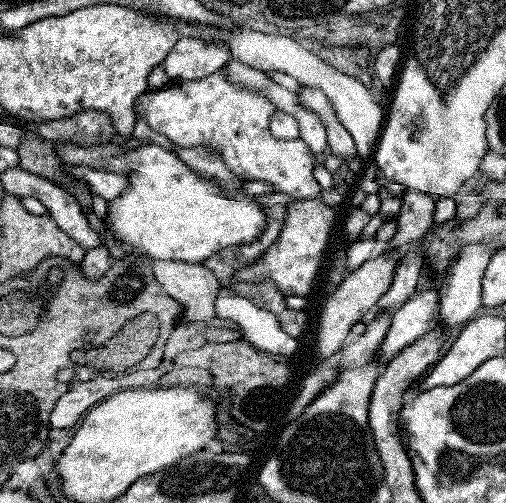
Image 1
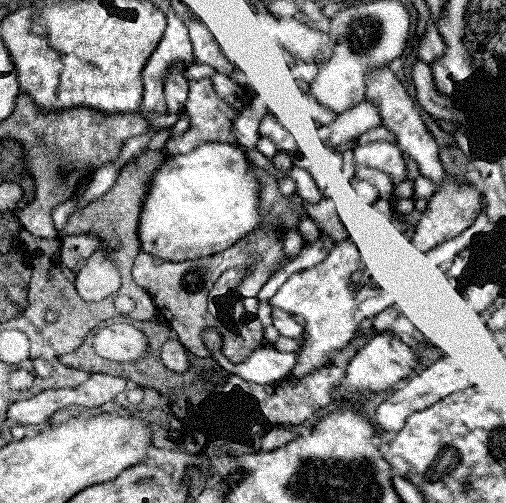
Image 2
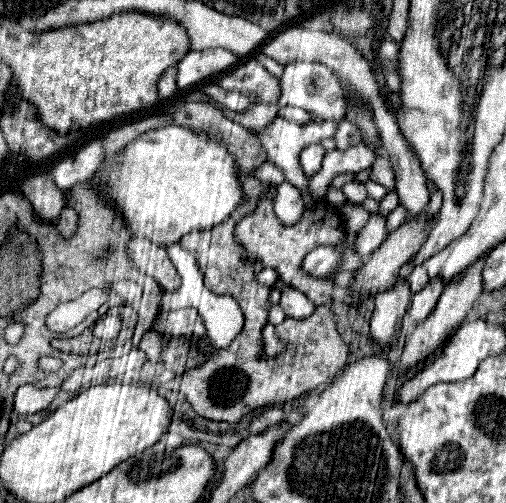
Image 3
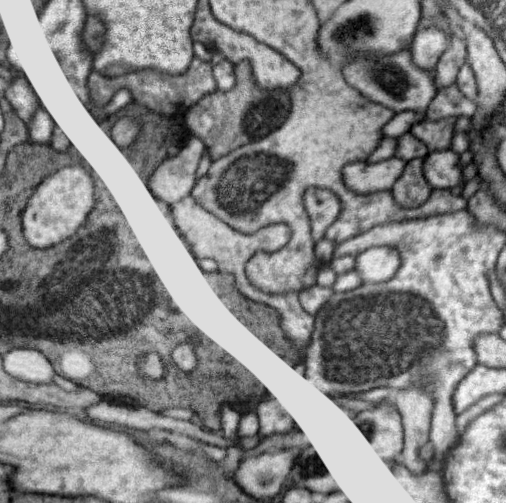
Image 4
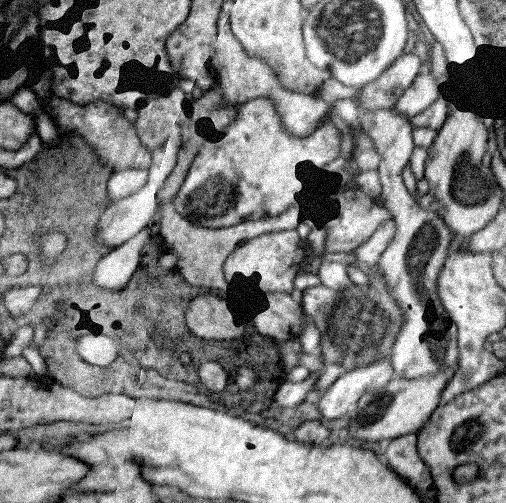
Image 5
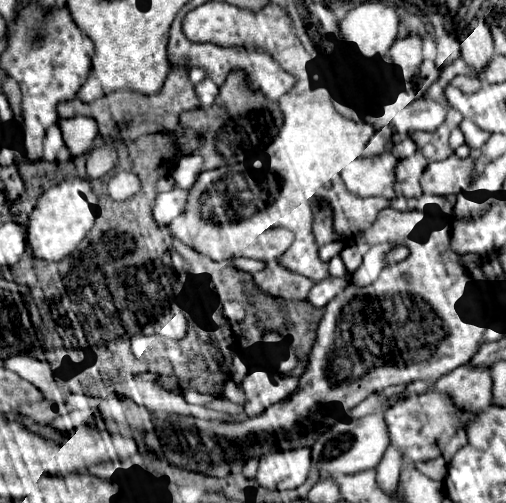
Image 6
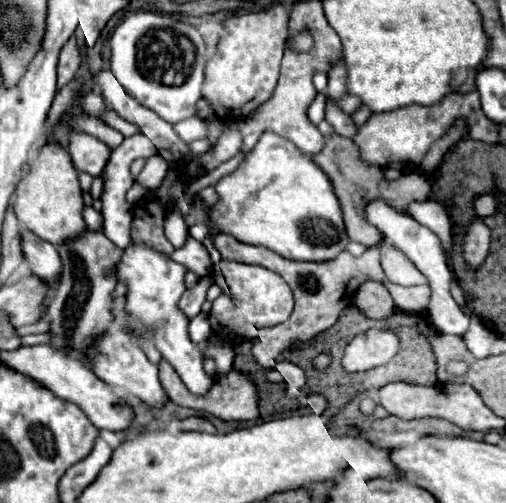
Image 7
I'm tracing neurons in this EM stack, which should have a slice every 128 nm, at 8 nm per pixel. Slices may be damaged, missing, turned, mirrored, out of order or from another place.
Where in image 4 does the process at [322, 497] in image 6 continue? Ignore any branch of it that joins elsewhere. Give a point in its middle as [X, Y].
[297, 502]

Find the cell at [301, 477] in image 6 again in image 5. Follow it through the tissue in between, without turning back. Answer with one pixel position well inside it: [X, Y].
[346, 391]

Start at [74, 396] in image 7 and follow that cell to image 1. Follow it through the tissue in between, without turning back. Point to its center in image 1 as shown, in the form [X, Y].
[485, 338]

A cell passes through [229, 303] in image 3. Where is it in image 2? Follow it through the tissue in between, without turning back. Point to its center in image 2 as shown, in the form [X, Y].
[265, 366]

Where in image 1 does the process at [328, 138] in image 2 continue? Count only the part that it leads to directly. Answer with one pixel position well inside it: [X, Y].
[213, 112]

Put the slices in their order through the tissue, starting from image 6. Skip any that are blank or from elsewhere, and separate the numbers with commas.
6, 4, 5, 7, 2, 3, 1

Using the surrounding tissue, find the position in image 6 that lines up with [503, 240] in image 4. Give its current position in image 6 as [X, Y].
[494, 242]

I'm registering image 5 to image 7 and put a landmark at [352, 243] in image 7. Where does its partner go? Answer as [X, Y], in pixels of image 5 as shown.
[164, 216]

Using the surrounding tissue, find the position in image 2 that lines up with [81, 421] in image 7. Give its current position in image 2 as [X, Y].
[409, 440]

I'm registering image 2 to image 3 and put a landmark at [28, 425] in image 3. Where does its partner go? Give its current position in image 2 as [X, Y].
[26, 438]

